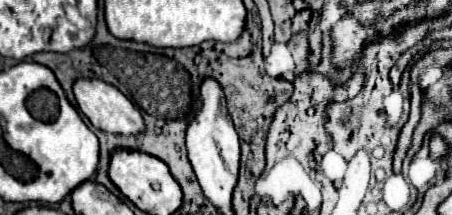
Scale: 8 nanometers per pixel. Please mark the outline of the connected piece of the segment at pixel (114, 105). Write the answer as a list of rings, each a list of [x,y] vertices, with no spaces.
[[[77,78],[73,82],[73,94],[75,94],[75,102],[79,106],[79,110],[89,118],[89,122],[103,130],[103,132],[113,132],[113,134],[139,134],[145,126],[143,126],[143,118],[139,114],[139,110],[133,106],[133,102],[123,96],[115,86],[97,80],[97,78]]]

